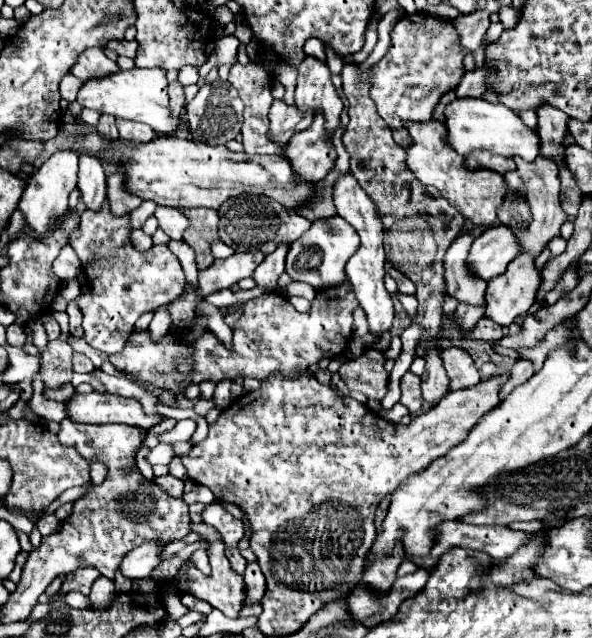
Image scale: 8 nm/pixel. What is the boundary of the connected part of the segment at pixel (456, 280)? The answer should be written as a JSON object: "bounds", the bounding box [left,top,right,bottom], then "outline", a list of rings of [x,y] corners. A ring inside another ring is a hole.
{"bounds":[443,233,487,305],"outline":[[[463,233],[447,249],[443,257],[445,287],[447,287],[447,295],[455,297],[457,301],[463,301],[469,305],[483,305],[487,283],[479,281],[477,277],[471,277],[465,265],[471,243],[473,243],[473,235]]]}

